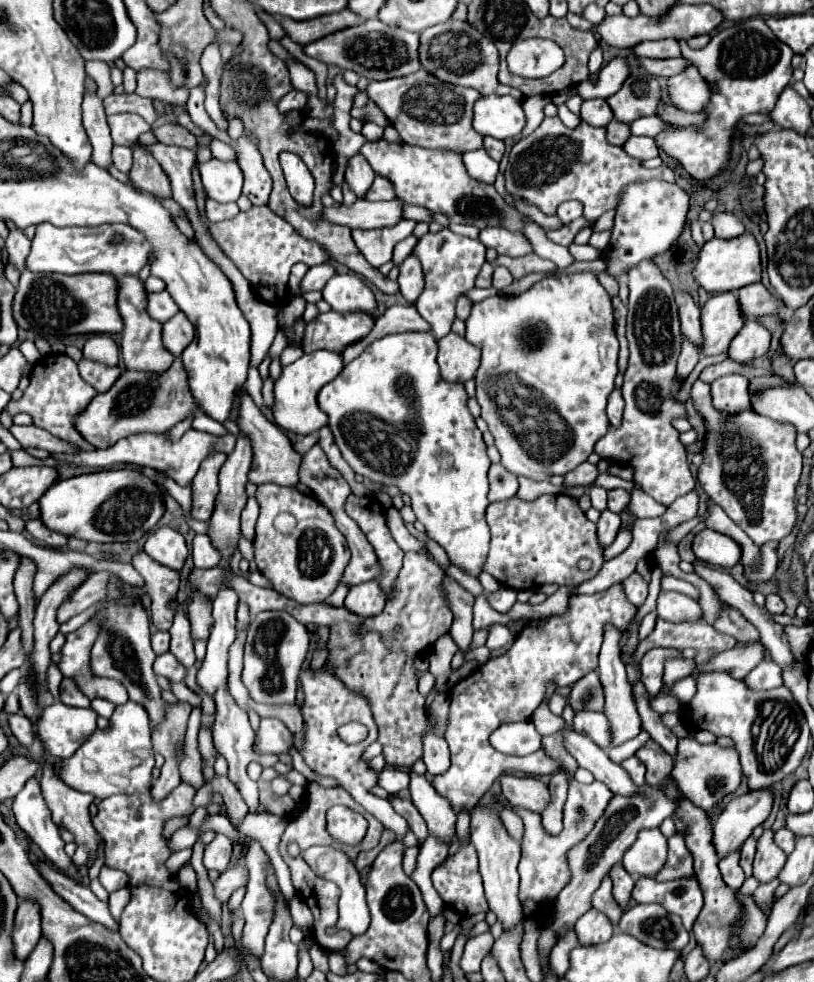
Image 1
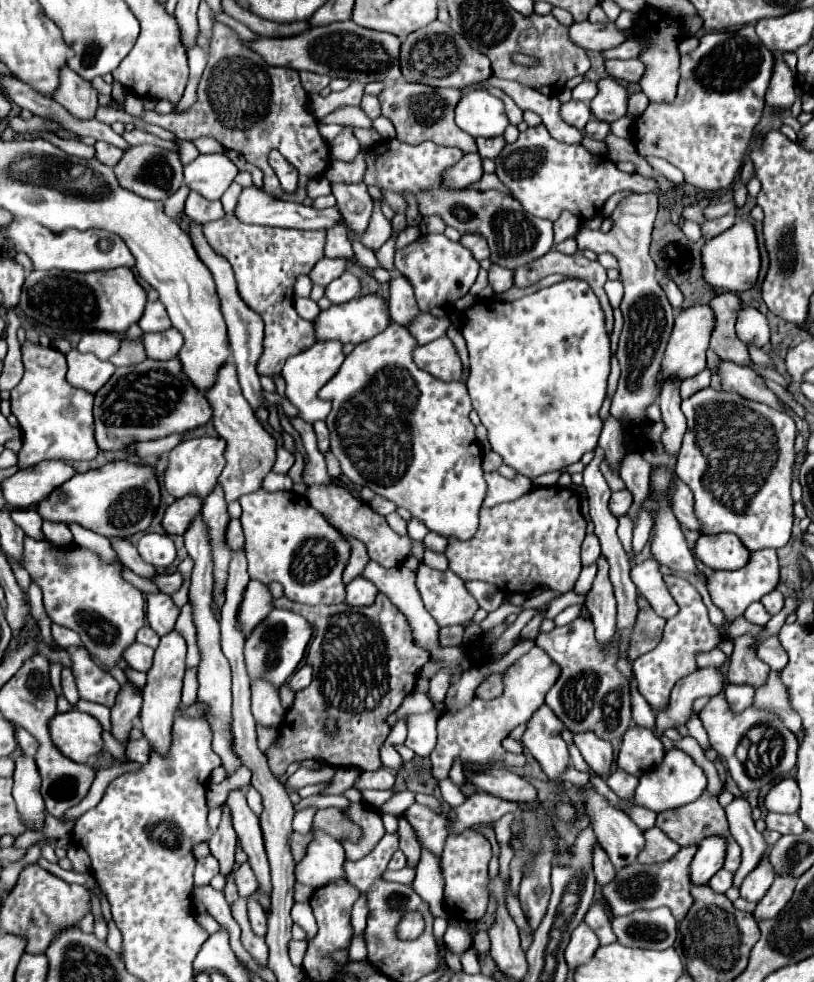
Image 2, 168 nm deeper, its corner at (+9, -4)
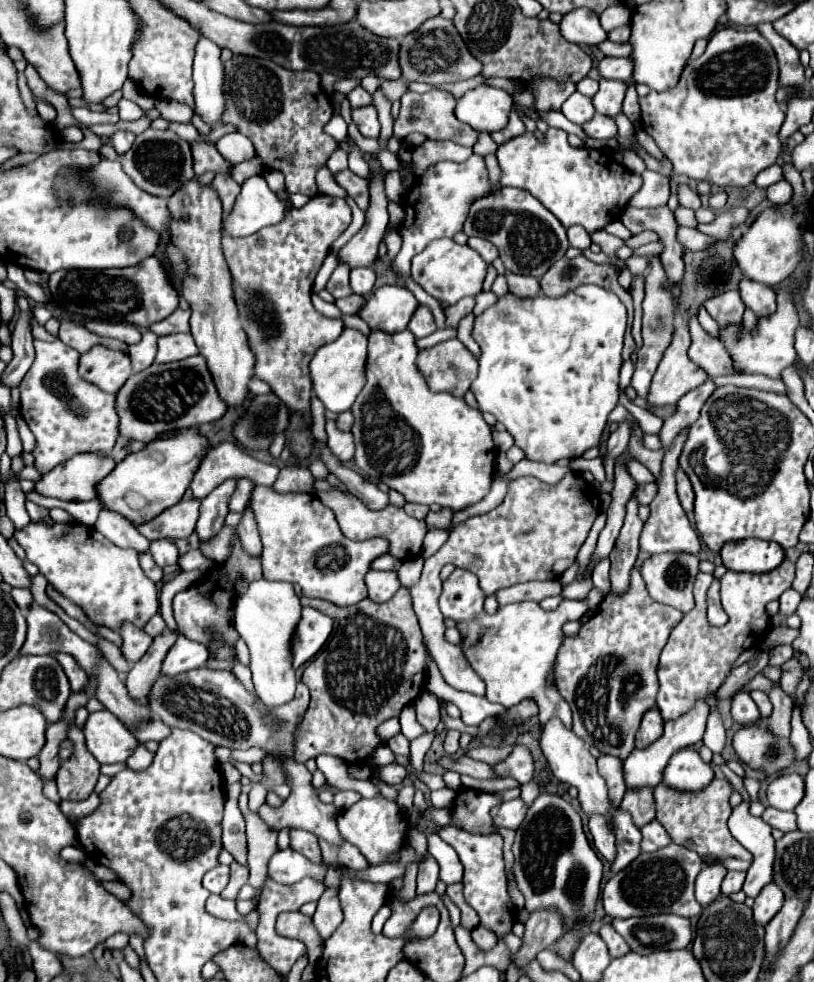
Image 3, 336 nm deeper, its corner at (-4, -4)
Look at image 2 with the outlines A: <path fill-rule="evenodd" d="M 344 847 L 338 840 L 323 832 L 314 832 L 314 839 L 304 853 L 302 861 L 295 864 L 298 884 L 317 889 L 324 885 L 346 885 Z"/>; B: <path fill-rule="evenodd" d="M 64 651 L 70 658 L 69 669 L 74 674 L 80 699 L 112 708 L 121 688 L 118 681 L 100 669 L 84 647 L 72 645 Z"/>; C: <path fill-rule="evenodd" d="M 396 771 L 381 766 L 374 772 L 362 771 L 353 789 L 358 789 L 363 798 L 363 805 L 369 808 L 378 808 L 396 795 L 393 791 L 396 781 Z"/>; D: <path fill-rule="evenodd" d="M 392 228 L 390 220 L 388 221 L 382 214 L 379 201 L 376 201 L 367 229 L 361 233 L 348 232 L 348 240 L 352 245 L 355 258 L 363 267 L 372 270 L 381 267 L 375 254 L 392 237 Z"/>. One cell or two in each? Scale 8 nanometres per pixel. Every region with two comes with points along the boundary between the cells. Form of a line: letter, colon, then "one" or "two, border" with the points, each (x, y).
A: one
B: one
C: two, border (391, 790), (365, 789), (360, 791)
D: two, border (349, 237), (356, 238), (374, 254)

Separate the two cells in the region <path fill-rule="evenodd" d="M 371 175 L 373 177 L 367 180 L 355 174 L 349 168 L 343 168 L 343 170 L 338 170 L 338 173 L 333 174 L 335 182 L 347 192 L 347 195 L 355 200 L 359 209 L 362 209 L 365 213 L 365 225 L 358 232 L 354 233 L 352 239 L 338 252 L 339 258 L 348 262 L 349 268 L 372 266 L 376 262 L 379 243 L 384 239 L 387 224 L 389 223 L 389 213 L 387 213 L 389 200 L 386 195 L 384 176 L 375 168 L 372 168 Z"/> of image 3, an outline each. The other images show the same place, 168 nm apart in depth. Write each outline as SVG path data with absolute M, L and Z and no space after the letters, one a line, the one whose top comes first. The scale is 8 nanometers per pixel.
M349 168L338 170L338 173L333 174L333 177L335 182L347 192L347 195L355 200L359 209L365 211L370 199L368 180L355 174Z
M372 168L371 175L373 177L368 180L370 199L364 211L365 225L338 252L339 258L348 262L349 268L372 266L376 262L379 243L384 239L389 223L384 176L375 168Z

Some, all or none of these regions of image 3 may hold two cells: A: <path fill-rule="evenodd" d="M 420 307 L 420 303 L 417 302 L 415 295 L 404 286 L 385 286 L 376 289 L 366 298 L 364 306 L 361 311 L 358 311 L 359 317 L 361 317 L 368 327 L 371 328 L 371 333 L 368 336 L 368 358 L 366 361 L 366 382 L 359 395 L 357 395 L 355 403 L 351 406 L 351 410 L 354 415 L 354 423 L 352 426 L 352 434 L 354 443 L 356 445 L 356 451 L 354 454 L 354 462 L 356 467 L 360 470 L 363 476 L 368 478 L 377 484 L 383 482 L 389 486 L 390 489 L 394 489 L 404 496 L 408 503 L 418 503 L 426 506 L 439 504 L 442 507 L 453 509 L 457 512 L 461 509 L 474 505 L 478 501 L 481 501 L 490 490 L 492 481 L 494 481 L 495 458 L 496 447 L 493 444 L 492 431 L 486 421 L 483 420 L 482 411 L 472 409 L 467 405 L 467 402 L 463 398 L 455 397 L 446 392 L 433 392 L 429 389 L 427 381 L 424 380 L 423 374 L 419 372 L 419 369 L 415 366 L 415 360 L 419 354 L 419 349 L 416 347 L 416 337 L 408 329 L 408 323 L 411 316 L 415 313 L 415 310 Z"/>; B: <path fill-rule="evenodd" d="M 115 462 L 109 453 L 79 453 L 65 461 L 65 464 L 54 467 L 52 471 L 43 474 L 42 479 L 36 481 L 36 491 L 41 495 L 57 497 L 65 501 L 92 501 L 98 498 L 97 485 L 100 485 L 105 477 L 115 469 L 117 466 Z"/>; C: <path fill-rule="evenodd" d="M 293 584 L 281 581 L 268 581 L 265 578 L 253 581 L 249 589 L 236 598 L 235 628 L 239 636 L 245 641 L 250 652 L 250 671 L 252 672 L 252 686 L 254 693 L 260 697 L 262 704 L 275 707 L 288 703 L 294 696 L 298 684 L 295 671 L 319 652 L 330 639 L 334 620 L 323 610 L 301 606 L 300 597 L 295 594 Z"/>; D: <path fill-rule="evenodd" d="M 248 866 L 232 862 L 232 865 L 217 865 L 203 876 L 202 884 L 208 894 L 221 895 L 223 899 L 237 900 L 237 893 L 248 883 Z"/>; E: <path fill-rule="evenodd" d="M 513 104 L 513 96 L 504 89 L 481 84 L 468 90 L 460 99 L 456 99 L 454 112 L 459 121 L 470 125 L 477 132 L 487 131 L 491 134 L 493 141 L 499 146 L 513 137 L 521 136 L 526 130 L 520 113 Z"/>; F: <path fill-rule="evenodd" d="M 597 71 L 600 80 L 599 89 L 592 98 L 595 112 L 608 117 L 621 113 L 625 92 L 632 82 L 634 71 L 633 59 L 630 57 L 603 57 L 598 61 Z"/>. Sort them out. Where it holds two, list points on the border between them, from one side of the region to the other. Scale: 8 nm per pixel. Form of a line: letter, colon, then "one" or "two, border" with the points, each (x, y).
A: two, border (407, 329), (404, 328), (395, 332), (387, 332), (379, 328), (371, 330)
B: one
C: two, border (302, 606), (300, 621), (296, 625), (291, 639), (291, 660), (295, 669)
D: two, border (230, 866), (227, 883), (220, 894)
E: two, border (514, 109), (508, 114), (506, 125), (490, 133)
F: two, border (600, 78), (622, 80), (627, 84)

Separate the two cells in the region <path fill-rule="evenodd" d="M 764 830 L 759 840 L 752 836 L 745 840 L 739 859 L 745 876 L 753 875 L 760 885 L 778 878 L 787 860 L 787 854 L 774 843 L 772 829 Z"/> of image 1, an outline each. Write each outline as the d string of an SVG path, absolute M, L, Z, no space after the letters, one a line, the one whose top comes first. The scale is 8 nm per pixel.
M772 829L764 830L757 840L757 852L752 865L752 875L760 885L778 878L787 860L787 854L774 843Z
M749 836L740 850L739 863L745 873L746 877L752 875L752 865L754 863L755 855L757 852L757 840L752 836Z

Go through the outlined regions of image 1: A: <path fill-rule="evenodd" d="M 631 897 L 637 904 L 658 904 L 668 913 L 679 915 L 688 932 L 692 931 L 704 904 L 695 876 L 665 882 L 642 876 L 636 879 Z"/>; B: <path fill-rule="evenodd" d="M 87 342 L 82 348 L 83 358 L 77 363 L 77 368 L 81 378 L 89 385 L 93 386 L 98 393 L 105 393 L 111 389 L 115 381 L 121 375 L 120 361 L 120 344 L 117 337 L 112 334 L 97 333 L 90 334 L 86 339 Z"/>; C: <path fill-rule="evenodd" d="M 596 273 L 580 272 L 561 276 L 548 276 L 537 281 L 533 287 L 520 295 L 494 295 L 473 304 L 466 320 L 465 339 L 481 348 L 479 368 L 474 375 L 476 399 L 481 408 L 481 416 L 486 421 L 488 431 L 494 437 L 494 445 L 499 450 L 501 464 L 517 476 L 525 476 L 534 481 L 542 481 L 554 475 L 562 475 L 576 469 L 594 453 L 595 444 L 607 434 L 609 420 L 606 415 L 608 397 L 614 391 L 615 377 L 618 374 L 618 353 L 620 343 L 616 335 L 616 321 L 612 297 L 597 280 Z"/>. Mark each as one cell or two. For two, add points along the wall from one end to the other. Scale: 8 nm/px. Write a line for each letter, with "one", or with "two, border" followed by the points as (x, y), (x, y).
A: one
B: two, border (83, 357), (104, 364), (117, 365)
C: one

